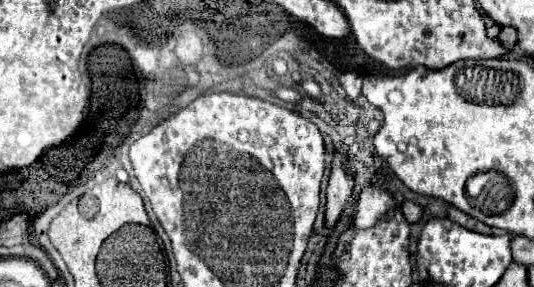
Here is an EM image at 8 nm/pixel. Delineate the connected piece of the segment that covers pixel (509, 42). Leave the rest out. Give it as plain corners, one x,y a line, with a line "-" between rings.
503,26
501,28
501,34
497,36
501,40
501,44
505,44
505,48
513,48
515,42
517,42
517,30
513,30
511,26

